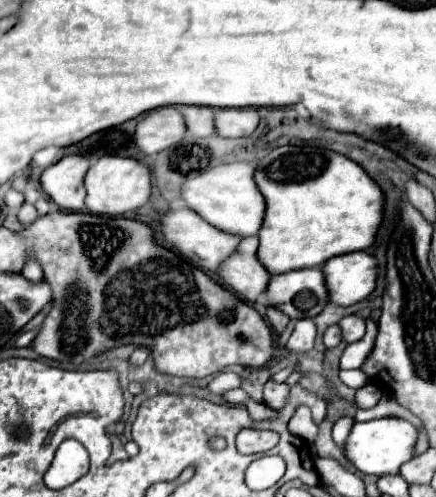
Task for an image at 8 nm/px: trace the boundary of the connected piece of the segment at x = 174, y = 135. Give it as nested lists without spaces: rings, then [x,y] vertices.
[[[177,107],[153,109],[139,121],[135,131],[135,143],[145,153],[159,153],[187,135],[185,117]]]

